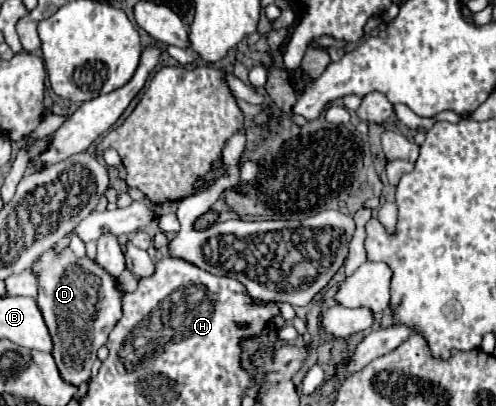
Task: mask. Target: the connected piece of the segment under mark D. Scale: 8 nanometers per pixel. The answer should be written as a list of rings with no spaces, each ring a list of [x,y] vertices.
[[[54,248],[46,250],[44,254],[38,256],[38,260],[32,264],[32,274],[38,280],[38,296],[36,304],[44,316],[46,328],[52,338],[52,356],[58,364],[58,370],[62,372],[62,378],[70,384],[82,384],[90,380],[90,368],[96,360],[96,352],[100,346],[106,344],[108,334],[112,332],[114,324],[122,318],[122,296],[126,292],[120,290],[120,282],[116,276],[108,274],[100,264],[90,260],[88,256],[82,256],[80,260],[74,256],[70,248],[64,248],[56,252]]]

